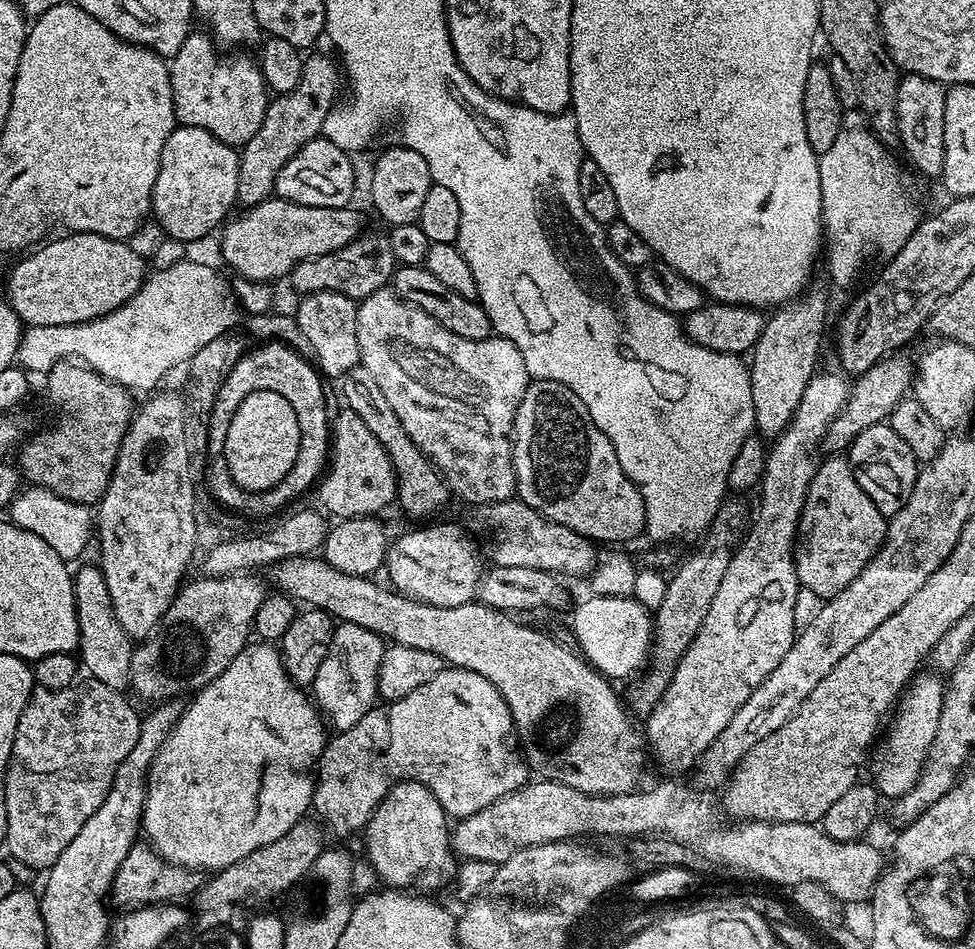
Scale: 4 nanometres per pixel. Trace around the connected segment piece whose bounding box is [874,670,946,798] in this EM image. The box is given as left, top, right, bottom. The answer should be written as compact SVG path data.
M924 670L913 676L904 689L891 717L892 725L890 720L888 733L887 728L883 733L884 741L883 736L879 741L880 753L876 756L874 783L881 797L895 798L906 794L906 790L918 782L924 759L930 750L930 742L934 742L934 734L938 734L938 718L942 714L945 687L945 681L935 671Z

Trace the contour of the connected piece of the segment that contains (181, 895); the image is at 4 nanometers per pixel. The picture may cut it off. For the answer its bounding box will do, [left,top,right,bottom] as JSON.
[110,842,202,910]

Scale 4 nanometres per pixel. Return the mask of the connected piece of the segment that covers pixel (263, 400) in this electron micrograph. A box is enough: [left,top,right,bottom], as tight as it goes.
[222,390,300,492]

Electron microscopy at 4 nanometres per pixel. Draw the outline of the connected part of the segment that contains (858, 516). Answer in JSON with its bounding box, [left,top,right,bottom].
[794,454,888,598]

